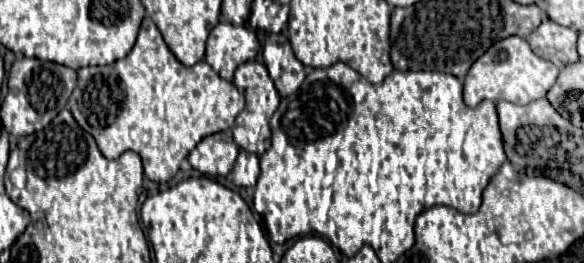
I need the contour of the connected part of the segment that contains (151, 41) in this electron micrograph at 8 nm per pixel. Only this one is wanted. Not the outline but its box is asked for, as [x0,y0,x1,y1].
[90,16,244,184]

